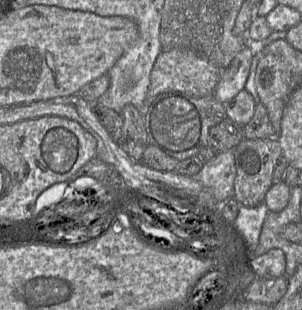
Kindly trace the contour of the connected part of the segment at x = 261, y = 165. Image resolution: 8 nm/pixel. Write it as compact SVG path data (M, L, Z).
M277 137L242 140L234 148L236 176L233 198L247 207L256 207L263 203L267 191L274 183L274 169L281 156L282 148Z

